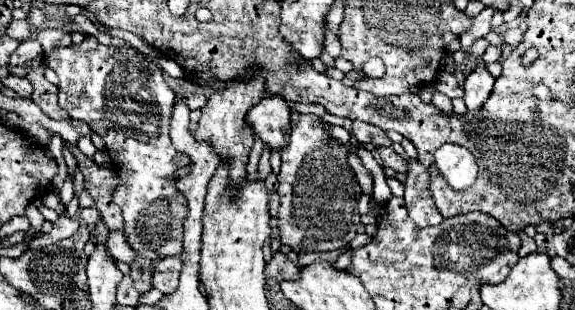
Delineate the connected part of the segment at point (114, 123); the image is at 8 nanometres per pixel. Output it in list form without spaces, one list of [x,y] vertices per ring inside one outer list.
[[[87,36],[80,45],[72,45],[73,50],[51,50],[49,58],[45,56],[45,66],[57,72],[59,76],[59,106],[69,112],[73,120],[83,120],[91,124],[91,128],[107,140],[107,154],[113,160],[113,168],[121,176],[121,184],[113,196],[115,204],[123,210],[123,234],[137,254],[133,262],[129,262],[130,277],[139,292],[147,292],[153,288],[151,272],[157,260],[167,256],[179,256],[181,240],[183,240],[183,220],[187,216],[187,204],[183,194],[175,186],[175,172],[187,164],[187,158],[181,156],[169,138],[169,120],[175,104],[173,90],[165,84],[161,70],[145,60],[135,50],[123,50],[115,46],[101,46],[97,38]]]

